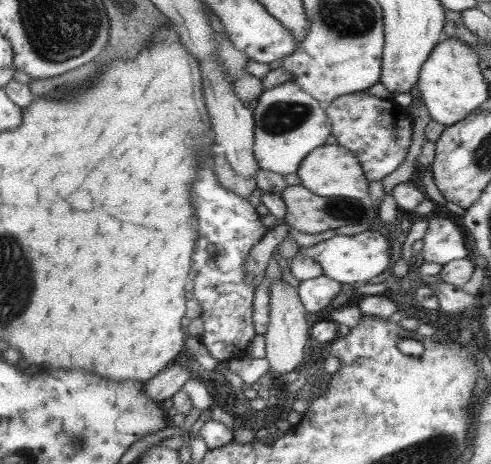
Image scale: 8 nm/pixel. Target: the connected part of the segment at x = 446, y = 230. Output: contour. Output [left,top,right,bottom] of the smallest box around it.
[421,217,468,266]

